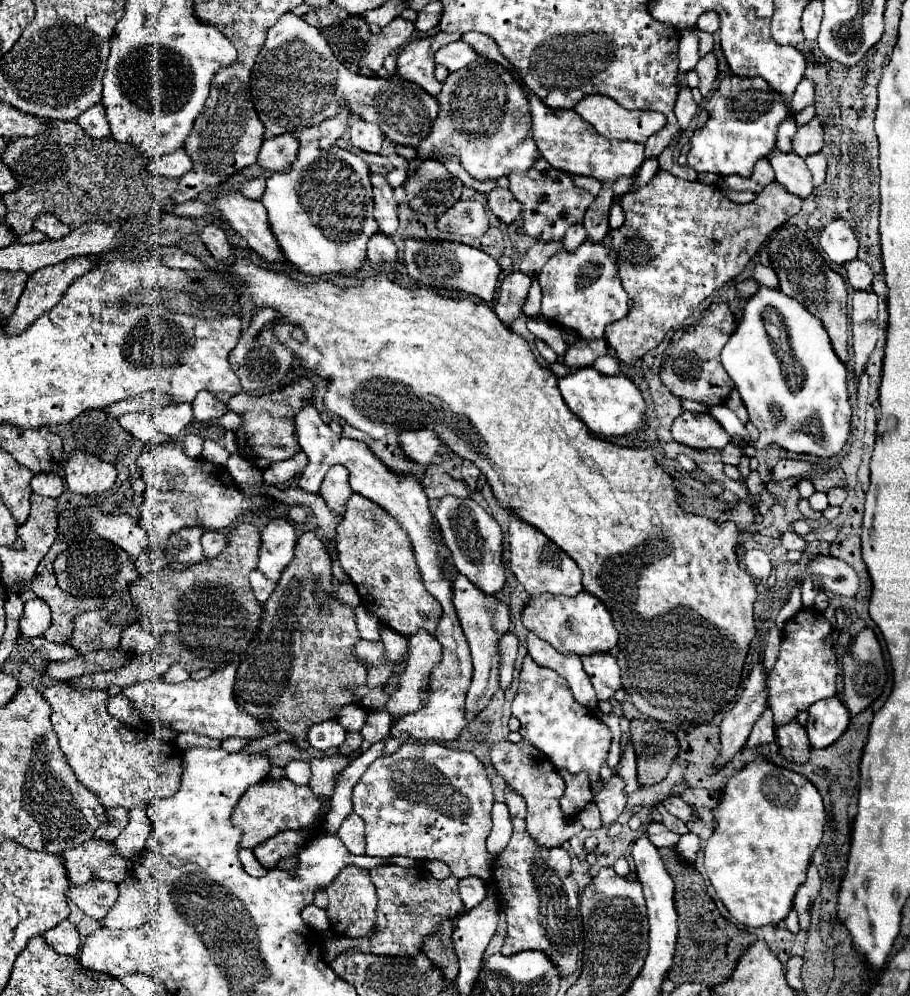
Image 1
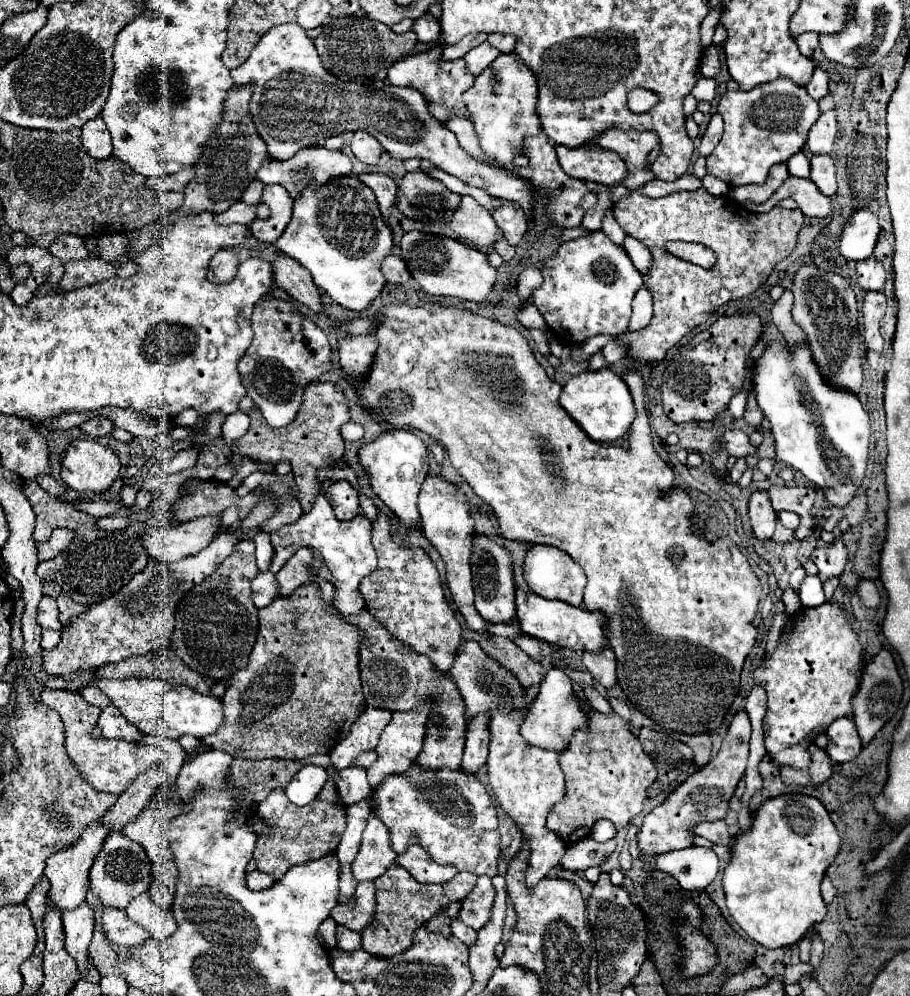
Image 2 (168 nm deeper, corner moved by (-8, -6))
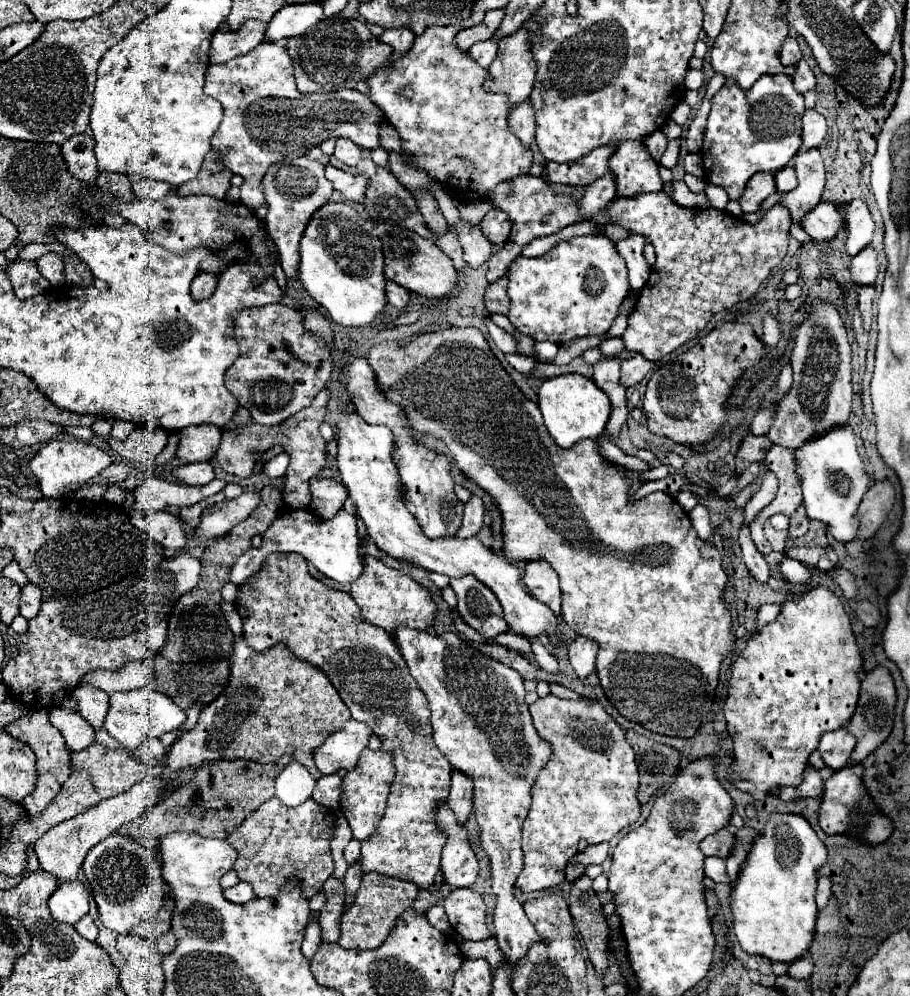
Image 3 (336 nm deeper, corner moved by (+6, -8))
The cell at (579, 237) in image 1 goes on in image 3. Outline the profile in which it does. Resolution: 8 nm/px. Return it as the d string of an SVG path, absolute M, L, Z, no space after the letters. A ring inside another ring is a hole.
M605 172L601 178L597 178L593 184L587 186L585 196L581 198L579 206L583 214L595 214L597 210L601 210L601 206L605 206L609 200L613 200L617 196L617 184L611 172Z

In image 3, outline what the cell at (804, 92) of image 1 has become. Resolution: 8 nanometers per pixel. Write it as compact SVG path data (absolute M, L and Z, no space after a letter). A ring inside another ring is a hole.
M805 60L797 62L797 72L793 76L793 84L795 84L797 92L801 92L801 94L815 90L815 76L813 76L813 70L809 68L809 64Z

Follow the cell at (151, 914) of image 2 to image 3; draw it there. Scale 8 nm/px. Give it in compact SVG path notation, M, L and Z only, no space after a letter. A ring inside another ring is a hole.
M167 932L165 936L159 938L157 946L159 946L161 954L169 954L169 952L173 952L175 946L177 946L177 938L175 938L175 934L173 934L173 932Z

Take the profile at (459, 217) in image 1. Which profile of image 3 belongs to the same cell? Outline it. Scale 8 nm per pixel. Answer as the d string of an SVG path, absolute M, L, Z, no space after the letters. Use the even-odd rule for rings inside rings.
M459 222L455 228L449 228L459 236L463 246L463 260L467 268L479 268L493 254L493 244L483 236L479 226L471 226L467 222Z

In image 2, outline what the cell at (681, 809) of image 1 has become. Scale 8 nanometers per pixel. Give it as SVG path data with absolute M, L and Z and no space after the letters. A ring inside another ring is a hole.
M723 820L717 822L701 822L695 826L693 830L697 836L703 836L715 844L723 844L723 846L731 846L731 834L727 832L727 824Z

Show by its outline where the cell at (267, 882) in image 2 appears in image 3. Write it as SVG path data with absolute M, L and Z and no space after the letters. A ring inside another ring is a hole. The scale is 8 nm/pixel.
M239 882L237 886L223 890L223 898L233 902L233 904L245 904L245 902L253 900L255 894L253 894L253 888L247 882Z

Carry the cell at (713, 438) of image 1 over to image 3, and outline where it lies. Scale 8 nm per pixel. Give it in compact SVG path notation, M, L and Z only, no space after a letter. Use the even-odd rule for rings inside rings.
M749 434L743 440L743 444L741 444L741 448L739 448L737 456L735 456L735 474L737 476L743 474L743 470L751 462L763 462L765 454L771 450L771 446L773 446L773 442L767 436L753 436L753 434Z

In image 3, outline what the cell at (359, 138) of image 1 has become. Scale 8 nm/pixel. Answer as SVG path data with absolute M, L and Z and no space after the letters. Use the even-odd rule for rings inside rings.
M337 138L333 156L339 162L347 164L347 166L355 166L359 162L359 158L361 158L361 148L357 144L353 144L351 140L347 140L347 138Z

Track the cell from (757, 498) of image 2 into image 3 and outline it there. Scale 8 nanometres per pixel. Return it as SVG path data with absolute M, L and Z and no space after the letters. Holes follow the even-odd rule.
M741 526L741 536L739 536L739 544L741 544L741 550L743 550L743 560L749 568L749 574L765 584L769 580L769 566L765 562L765 558L757 552L753 540L751 540L751 534L749 534L749 528L747 526Z

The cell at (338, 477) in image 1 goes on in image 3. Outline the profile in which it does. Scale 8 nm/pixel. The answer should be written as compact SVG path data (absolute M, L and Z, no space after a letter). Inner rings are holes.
M313 476L309 486L311 486L311 496L313 496L309 510L313 514L317 514L321 520L333 518L337 514L337 510L343 508L343 502L349 496L345 486L335 478Z

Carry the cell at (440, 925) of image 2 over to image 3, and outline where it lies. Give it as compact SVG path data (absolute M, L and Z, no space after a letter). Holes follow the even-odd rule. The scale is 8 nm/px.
M441 882L439 886L427 886L427 888L419 888L419 894L417 898L413 900L413 908L417 912L423 912L433 906L433 904L443 904L443 900L447 898L447 894L451 892L451 886L447 882Z

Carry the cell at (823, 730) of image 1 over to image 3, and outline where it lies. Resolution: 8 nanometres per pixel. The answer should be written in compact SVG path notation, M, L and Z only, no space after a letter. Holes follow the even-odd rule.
M845 728L827 732L819 742L819 754L825 766L833 770L841 770L843 766L847 766L853 748L855 748L855 736L849 734Z

